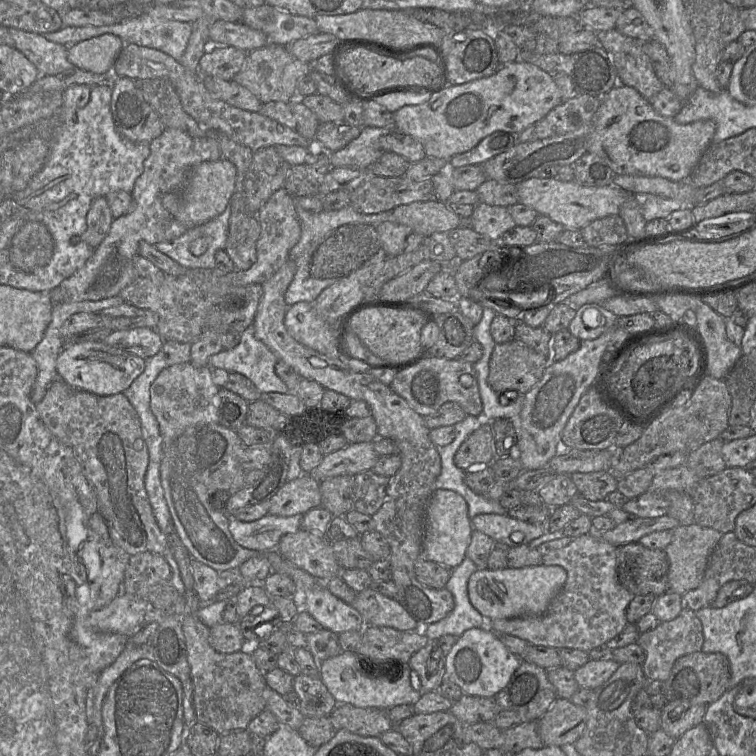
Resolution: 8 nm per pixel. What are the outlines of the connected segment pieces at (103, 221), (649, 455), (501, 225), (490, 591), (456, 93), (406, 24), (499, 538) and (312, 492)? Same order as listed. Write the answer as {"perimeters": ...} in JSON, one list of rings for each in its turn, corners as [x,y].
{"perimeters":[[[[105,197],[95,198],[86,214],[87,228],[83,240],[91,248],[96,248],[107,234],[113,220]]],[[[707,375],[690,398],[678,407],[669,407],[649,426],[641,437],[618,451],[618,460],[611,473],[619,480],[629,473],[646,467],[656,458],[675,452],[690,453],[702,444],[719,438],[729,426],[731,395],[724,379]]],[[[482,202],[474,206],[471,219],[472,229],[495,243],[499,242],[505,232],[516,226],[507,207],[490,206]]],[[[558,565],[505,567],[499,570],[478,569],[468,580],[468,597],[473,607],[486,620],[537,617],[543,615],[554,597],[561,591],[567,572]]],[[[520,59],[500,65],[489,77],[448,85],[430,96],[422,104],[394,112],[394,128],[418,140],[426,156],[445,160],[471,150],[496,131],[519,135],[563,102],[553,76]]],[[[365,9],[342,15],[319,15],[314,18],[319,32],[338,38],[366,38],[402,49],[427,41],[439,44],[445,31],[433,24],[422,22],[403,10]]],[[[478,514],[471,520],[471,523],[473,529],[510,548],[529,544],[532,540],[547,533],[547,522],[528,524],[508,515]]],[[[309,473],[287,481],[269,500],[268,514],[276,516],[304,515],[321,506],[320,481]]]]}

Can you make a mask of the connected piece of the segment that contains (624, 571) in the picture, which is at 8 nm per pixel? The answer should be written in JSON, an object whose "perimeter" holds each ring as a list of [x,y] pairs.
{"perimeter":[[[637,542],[617,547],[616,573],[618,582],[632,595],[661,596],[669,590],[669,559],[664,550],[650,549]]]}

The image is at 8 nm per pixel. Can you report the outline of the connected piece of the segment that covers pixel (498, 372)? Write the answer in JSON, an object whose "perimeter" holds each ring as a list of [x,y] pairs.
{"perimeter":[[[517,340],[496,343],[489,360],[488,385],[498,394],[509,390],[525,394],[541,379],[548,363],[547,357]]]}

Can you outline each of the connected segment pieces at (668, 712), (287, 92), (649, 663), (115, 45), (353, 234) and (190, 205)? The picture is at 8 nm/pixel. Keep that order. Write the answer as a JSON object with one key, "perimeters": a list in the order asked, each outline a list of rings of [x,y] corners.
{"perimeters":[[[[680,700],[669,701],[661,710],[660,728],[677,740],[687,730],[704,723],[707,706]]],[[[267,44],[247,53],[241,70],[233,80],[250,90],[263,104],[268,102],[290,102],[297,99],[297,83],[312,70],[310,63],[294,57],[286,46]]],[[[683,609],[678,617],[671,621],[660,622],[648,632],[640,634],[637,642],[645,653],[642,668],[649,681],[666,681],[675,661],[687,654],[702,651],[704,643],[703,626],[695,611]]],[[[103,34],[68,46],[68,60],[78,68],[96,73],[112,72],[116,58],[124,47],[114,34]]],[[[364,223],[345,224],[334,230],[314,251],[310,274],[317,279],[340,279],[378,253],[380,253],[380,241],[376,226]]],[[[227,159],[197,164],[190,172],[184,189],[162,197],[164,208],[180,223],[192,229],[220,215],[230,202],[236,184],[236,167]]]]}

